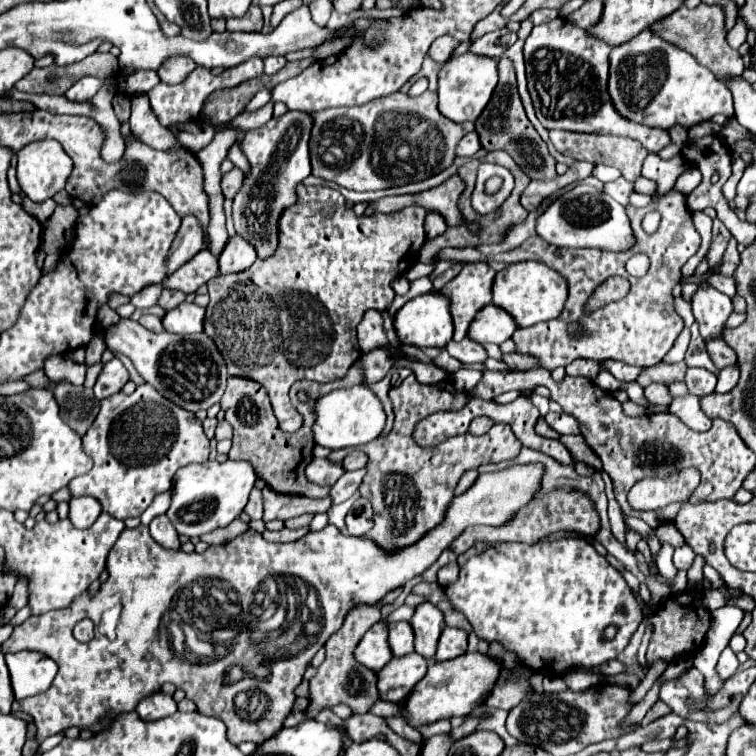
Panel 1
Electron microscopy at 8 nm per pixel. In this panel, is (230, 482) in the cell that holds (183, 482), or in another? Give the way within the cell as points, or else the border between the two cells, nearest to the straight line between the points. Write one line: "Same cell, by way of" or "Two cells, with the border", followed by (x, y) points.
Same cell, by way of (207, 487)

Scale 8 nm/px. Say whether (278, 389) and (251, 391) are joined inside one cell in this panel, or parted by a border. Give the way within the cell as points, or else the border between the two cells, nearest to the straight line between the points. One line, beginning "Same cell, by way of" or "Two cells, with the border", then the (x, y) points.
Two cells, with the border (228, 375), (251, 379), (262, 385), (268, 392), (275, 418), (282, 429)

